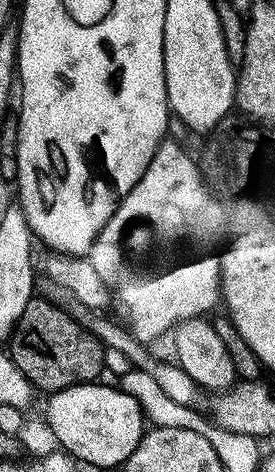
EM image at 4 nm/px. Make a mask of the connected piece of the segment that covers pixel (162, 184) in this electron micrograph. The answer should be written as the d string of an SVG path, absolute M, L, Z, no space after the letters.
M166 138L157 147L155 158L151 162L151 166L147 166L143 178L139 178L139 182L135 182L133 189L121 199L120 206L107 222L107 226L103 226L101 233L94 238L93 247L87 253L88 260L94 264L96 273L99 274L109 292L115 297L115 300L118 300L125 307L125 312L129 315L127 327L137 340L144 342L157 340L165 331L166 335L170 330L176 328L182 320L189 320L193 316L205 316L214 311L212 308L216 304L218 307L221 300L221 257L216 244L217 239L221 236L221 231L225 228L225 212L221 209L221 204L222 201L206 188L205 182L201 178L201 169L198 161L194 157L192 160L172 138Z

